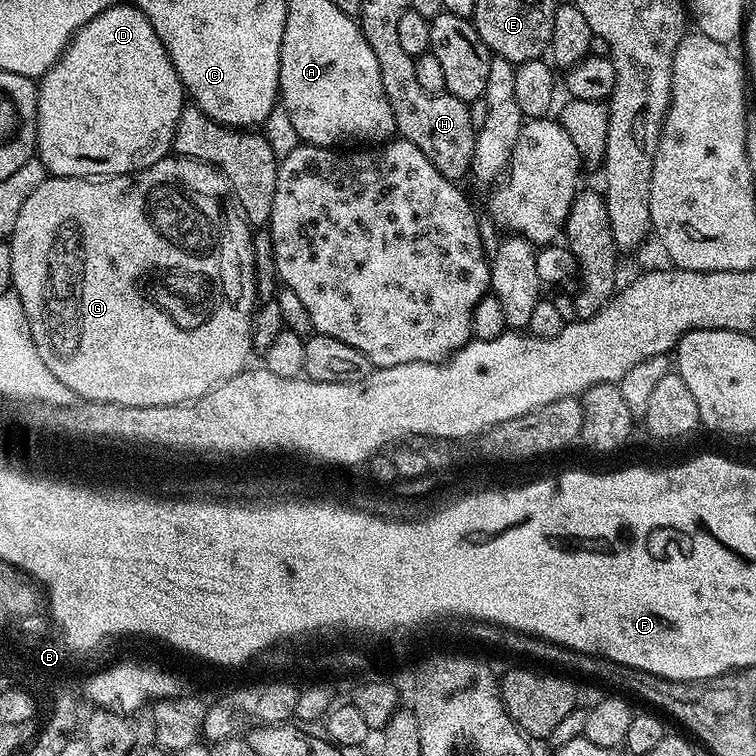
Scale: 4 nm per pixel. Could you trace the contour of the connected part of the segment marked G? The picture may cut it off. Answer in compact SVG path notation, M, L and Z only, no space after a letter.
M169 154L163 160L154 162L154 166L128 176L89 178L49 175L42 186L38 186L38 190L26 198L22 211L18 213L18 222L14 222L10 237L12 288L26 310L34 346L38 346L38 354L42 354L42 362L46 362L46 368L54 374L54 378L70 386L81 401L139 408L190 404L202 398L210 389L245 371L247 364L244 363L248 355L253 355L252 321L258 301L252 234L253 229L244 219L228 179L214 165L206 164L203 160L189 160L186 156Z

